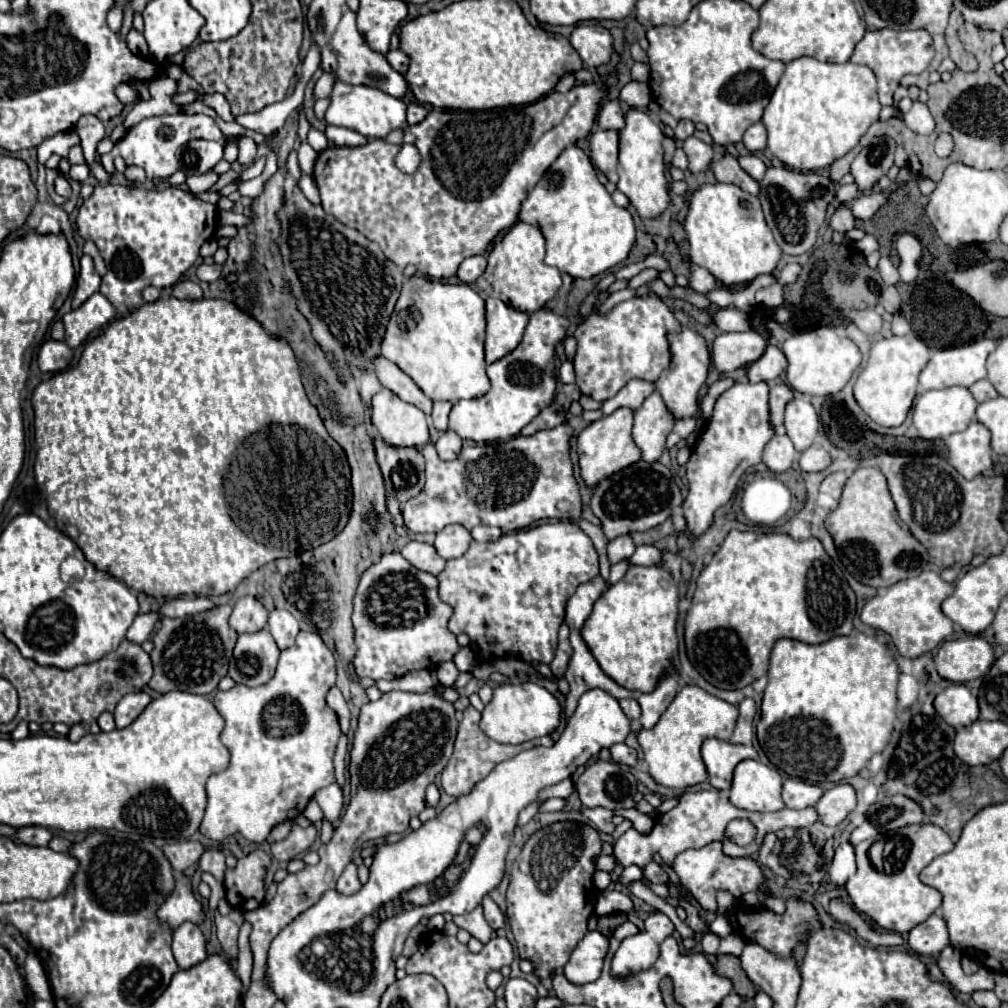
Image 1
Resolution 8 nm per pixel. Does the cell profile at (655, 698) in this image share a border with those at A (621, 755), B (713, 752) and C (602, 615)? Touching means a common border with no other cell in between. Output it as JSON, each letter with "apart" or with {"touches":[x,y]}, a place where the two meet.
{"A":"apart","B":"apart","C":{"touches":[656,684]}}

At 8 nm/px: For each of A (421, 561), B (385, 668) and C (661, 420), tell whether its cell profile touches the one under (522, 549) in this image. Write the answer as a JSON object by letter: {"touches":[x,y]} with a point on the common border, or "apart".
{"A":{"touches":[443,569]},"B":{"touches":[448,605]},"C":"apart"}

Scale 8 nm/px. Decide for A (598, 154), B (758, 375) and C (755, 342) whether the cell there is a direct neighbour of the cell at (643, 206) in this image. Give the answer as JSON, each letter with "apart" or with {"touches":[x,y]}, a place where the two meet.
{"A":{"touches":[617,157]},"B":"apart","C":"apart"}

